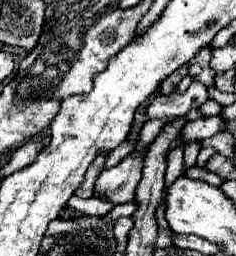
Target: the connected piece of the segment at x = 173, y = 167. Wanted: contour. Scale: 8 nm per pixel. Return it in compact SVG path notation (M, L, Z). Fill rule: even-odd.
M176 148L168 154L168 168L166 168L166 184L164 186L170 186L182 172L182 164L184 164L184 148Z

